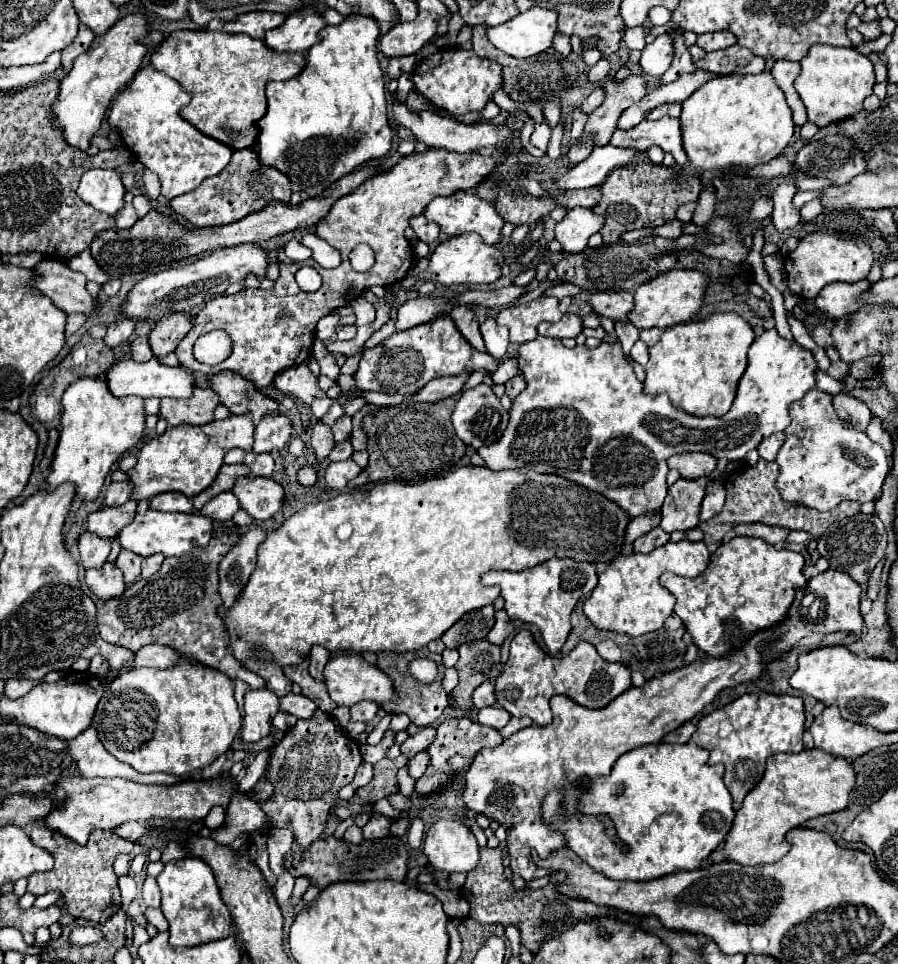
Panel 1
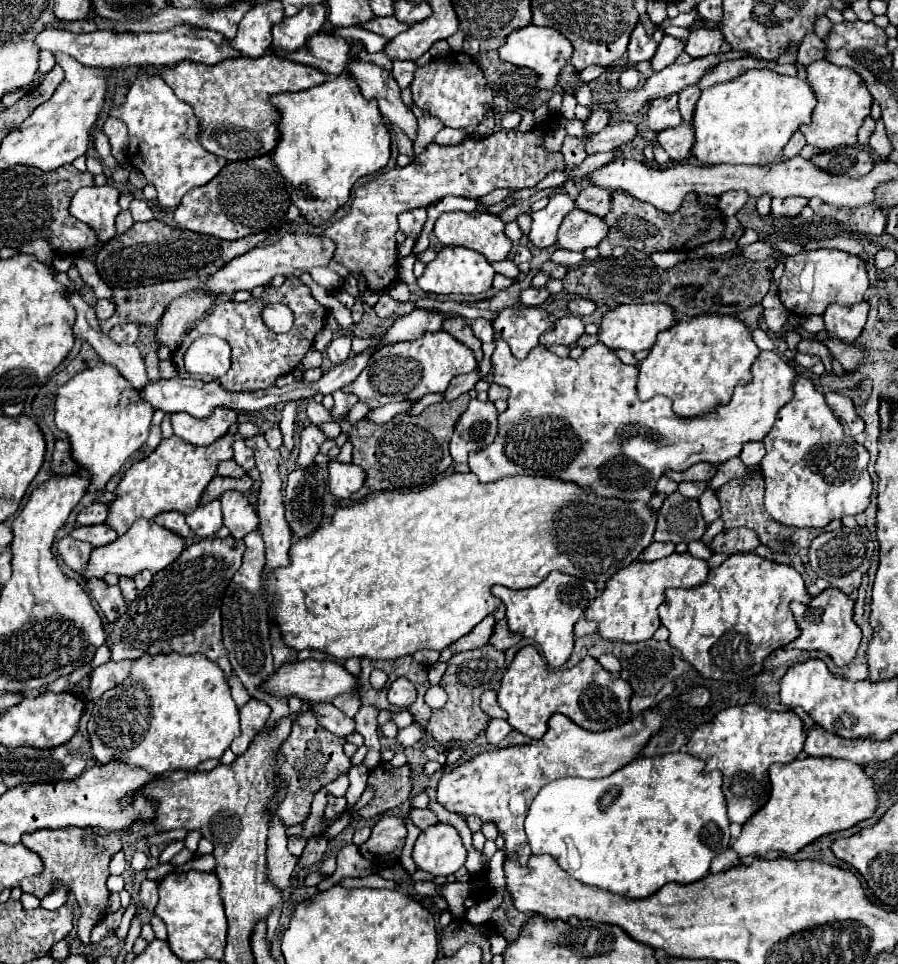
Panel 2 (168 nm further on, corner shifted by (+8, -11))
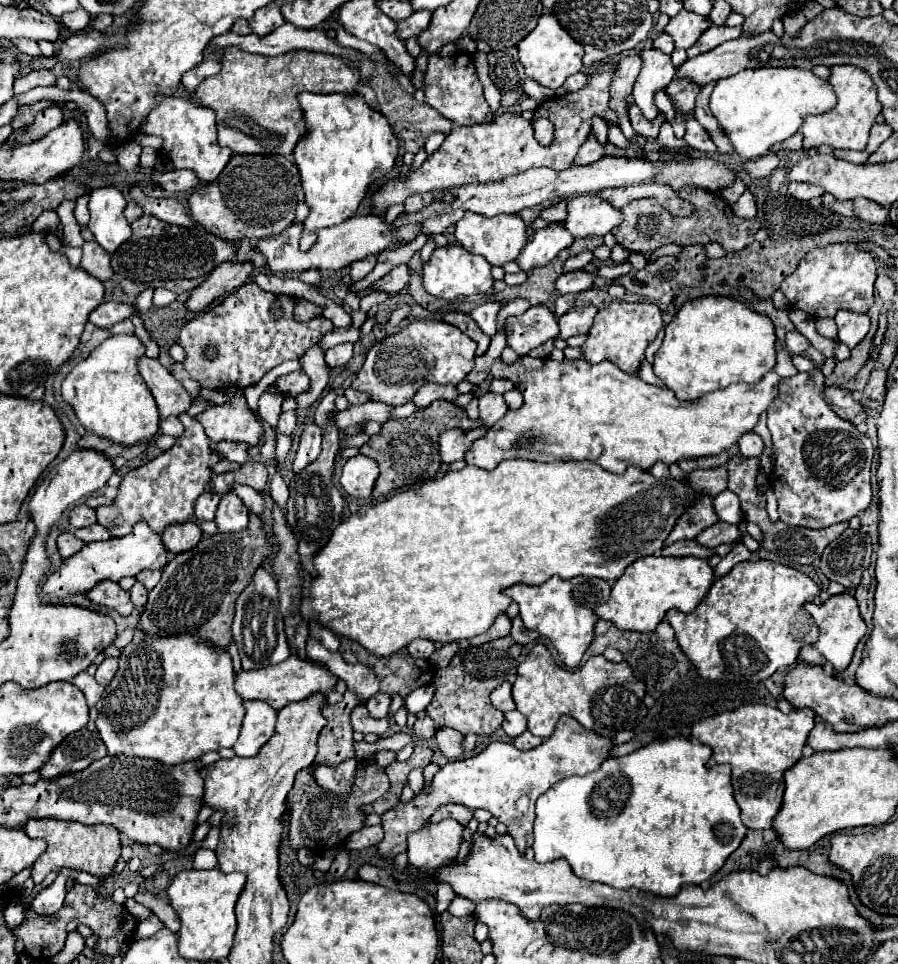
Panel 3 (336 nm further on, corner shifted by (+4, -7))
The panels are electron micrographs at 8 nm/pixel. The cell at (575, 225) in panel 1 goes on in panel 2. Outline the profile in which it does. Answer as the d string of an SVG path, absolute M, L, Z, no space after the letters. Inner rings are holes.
M574 208L564 216L564 222L558 230L558 246L564 250L582 252L586 248L598 246L608 234L608 226L600 216Z

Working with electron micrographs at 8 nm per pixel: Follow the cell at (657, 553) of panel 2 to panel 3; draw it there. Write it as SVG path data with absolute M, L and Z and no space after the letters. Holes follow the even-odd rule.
M678 540L676 544L664 546L662 556L698 556L698 558L710 558L712 550L696 544L696 540Z

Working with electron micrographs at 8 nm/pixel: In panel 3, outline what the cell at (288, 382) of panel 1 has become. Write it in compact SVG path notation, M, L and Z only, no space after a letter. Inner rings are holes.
M436 400L428 408L414 412L408 418L390 418L382 424L380 432L370 436L370 440L360 448L360 454L372 458L380 466L380 476L374 484L372 498L384 498L384 494L404 488L404 486L416 486L422 482L428 482L438 476L442 464L440 464L440 446L438 438L440 432L456 426L472 426L476 420L470 420L466 410L456 406L448 400Z

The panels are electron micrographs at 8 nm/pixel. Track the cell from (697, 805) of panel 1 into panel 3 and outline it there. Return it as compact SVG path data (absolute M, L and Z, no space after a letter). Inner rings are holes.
M664 738L656 740L648 746L642 746L640 750L620 756L620 758L608 758L596 772L590 772L586 776L572 776L564 778L556 784L552 784L536 802L536 820L534 820L534 854L536 862L550 862L554 858L566 858L568 864L572 866L574 874L584 878L584 880L594 880L608 884L612 888L638 888L644 892L652 892L656 896L674 896L682 886L686 884L702 884L708 880L724 862L726 858L740 846L746 826L740 820L740 808L734 800L734 790L730 784L730 766L718 764L718 766L708 766L708 760L712 756L712 750L700 742L690 742L686 738Z

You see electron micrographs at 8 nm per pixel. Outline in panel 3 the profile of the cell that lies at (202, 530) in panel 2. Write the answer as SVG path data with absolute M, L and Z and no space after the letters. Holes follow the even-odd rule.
M204 492L200 494L200 498L196 500L196 512L194 516L198 520L214 520L216 518L216 508L218 508L218 502L220 502L220 496L216 496L214 492Z

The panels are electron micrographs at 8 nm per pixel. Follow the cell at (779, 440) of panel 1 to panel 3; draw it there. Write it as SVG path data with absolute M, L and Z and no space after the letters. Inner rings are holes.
M748 432L744 434L740 440L738 440L738 448L742 452L742 456L752 456L752 458L758 458L764 450L764 444L762 444L762 438L754 432Z

